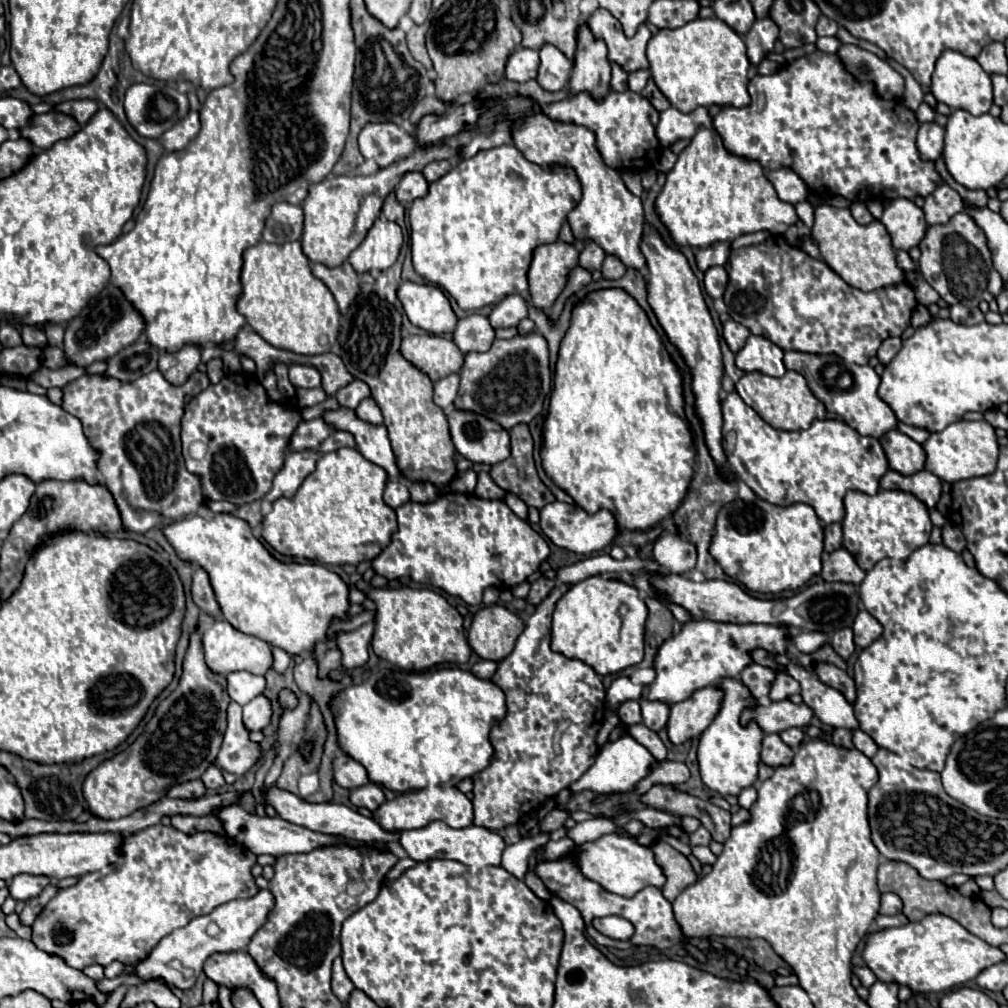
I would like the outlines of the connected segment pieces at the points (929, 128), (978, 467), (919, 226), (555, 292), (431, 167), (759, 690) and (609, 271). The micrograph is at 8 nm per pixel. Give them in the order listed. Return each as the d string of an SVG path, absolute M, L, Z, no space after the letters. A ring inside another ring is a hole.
M924 123L920 125L920 131L918 131L918 151L922 153L922 157L930 159L930 161L936 161L940 155L942 155L942 145L944 145L944 127L938 125L938 123Z
M956 421L944 431L932 433L922 447L926 449L926 471L948 483L994 473L1000 451L996 429L986 421Z
M906 199L892 201L884 209L884 215L880 217L880 221L890 233L894 249L904 249L904 251L910 251L912 247L916 247L924 239L928 229L924 211Z
M550 243L550 245L540 245L534 249L534 259L528 269L528 285L530 285L530 301L536 309L550 309L558 295L562 293L568 273L578 265L578 249L570 243Z
M432 161L422 169L422 175L428 183L438 181L442 175L446 175L450 171L450 163L448 161Z
M748 665L742 673L740 673L740 681L750 689L750 693L756 697L756 699L762 699L762 697L768 697L770 693L770 687L774 683L774 677L776 673L772 669L766 669L762 665Z
M608 255L604 259L604 263L602 263L602 275L606 279L620 279L626 273L626 269L628 267L618 257L614 257L614 255Z

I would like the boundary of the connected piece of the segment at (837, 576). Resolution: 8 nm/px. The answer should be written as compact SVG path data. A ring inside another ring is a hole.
M838 549L838 553L826 555L826 561L822 563L824 581L842 581L842 583L860 585L864 577L866 573L856 565L854 557L850 557L846 549Z

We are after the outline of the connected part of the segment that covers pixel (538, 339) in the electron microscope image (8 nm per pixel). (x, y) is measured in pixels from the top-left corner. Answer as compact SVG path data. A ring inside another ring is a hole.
M532 331L512 339L494 339L490 351L466 355L454 405L458 409L482 413L510 431L518 423L530 423L542 411L544 399L550 393L550 383L548 343L542 333Z

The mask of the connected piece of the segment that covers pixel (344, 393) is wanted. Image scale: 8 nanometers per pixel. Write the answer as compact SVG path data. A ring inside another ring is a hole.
M354 379L350 385L342 387L342 389L336 393L336 399L338 399L340 405L346 407L346 409L356 409L358 403L360 403L362 399L368 399L368 397L372 397L370 387L368 387L364 381L358 381L358 379Z

